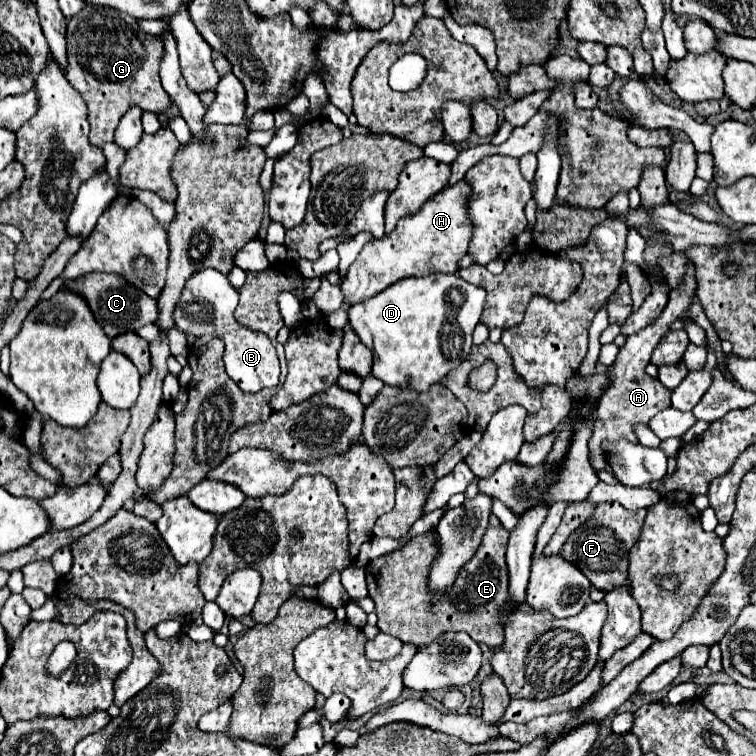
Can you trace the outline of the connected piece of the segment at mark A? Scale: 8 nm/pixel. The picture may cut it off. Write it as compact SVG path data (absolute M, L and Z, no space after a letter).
M689 262L689 272L685 276L685 282L681 288L671 290L669 292L669 302L663 310L663 314L655 320L655 324L651 324L649 328L643 328L641 332L633 334L627 338L625 346L619 350L617 360L611 364L611 376L613 376L613 386L607 388L597 404L595 410L595 420L593 420L593 438L589 442L589 456L591 456L591 466L595 470L603 470L607 468L605 462L605 454L601 452L601 440L619 440L619 436L625 436L627 440L637 442L637 436L633 434L633 426L635 424L647 424L657 412L665 410L671 406L671 392L659 382L653 380L647 372L645 366L649 364L651 352L653 348L659 344L661 336L665 336L669 332L669 326L679 320L679 316L687 314L687 304L691 302L693 292L697 290L697 282L695 282L695 266Z

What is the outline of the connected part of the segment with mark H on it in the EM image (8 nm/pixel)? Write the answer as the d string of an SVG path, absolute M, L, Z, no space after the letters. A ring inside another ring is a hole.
M459 180L455 186L447 186L435 196L431 196L421 210L401 218L391 234L383 238L369 240L359 252L357 260L347 272L341 284L345 302L349 306L375 296L397 280L409 276L427 276L432 273L455 274L459 270L459 260L467 254L473 224L467 216L467 204L471 196L471 186L467 180ZM381 272L381 274L375 274Z

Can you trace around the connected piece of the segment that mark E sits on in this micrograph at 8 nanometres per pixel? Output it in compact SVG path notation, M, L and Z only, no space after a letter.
M493 514L475 556L461 568L445 594L429 592L429 570L439 552L439 540L433 532L415 536L403 548L371 560L365 566L365 576L369 598L375 602L379 630L417 648L427 646L443 632L467 632L477 644L487 644L491 648L501 646L505 636L503 620L497 612L509 604L509 576L505 564L507 542L509 532Z

